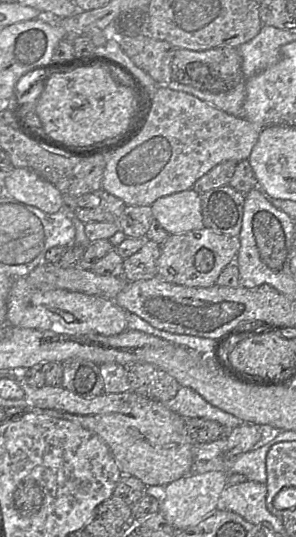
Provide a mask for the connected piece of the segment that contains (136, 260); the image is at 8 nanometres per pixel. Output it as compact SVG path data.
M145 239L143 247L124 259L123 277L128 282L152 279L157 276L157 260L161 254L161 245Z

